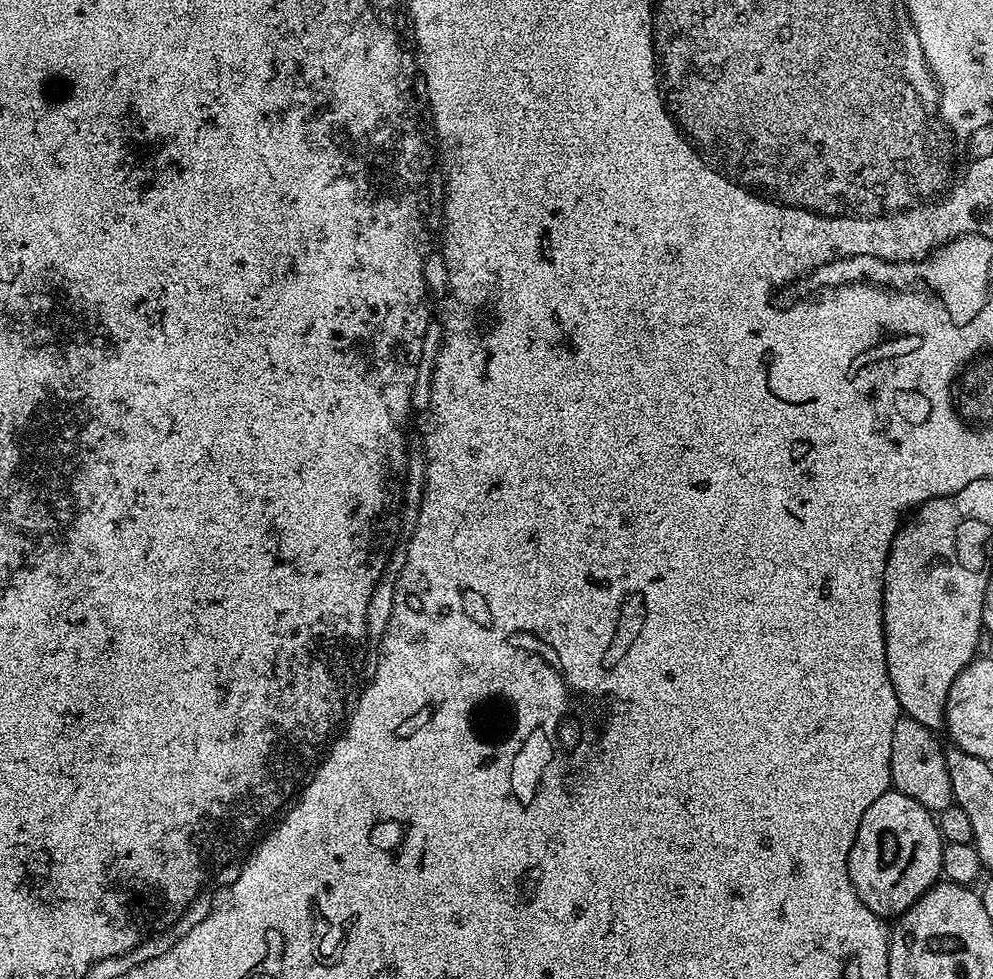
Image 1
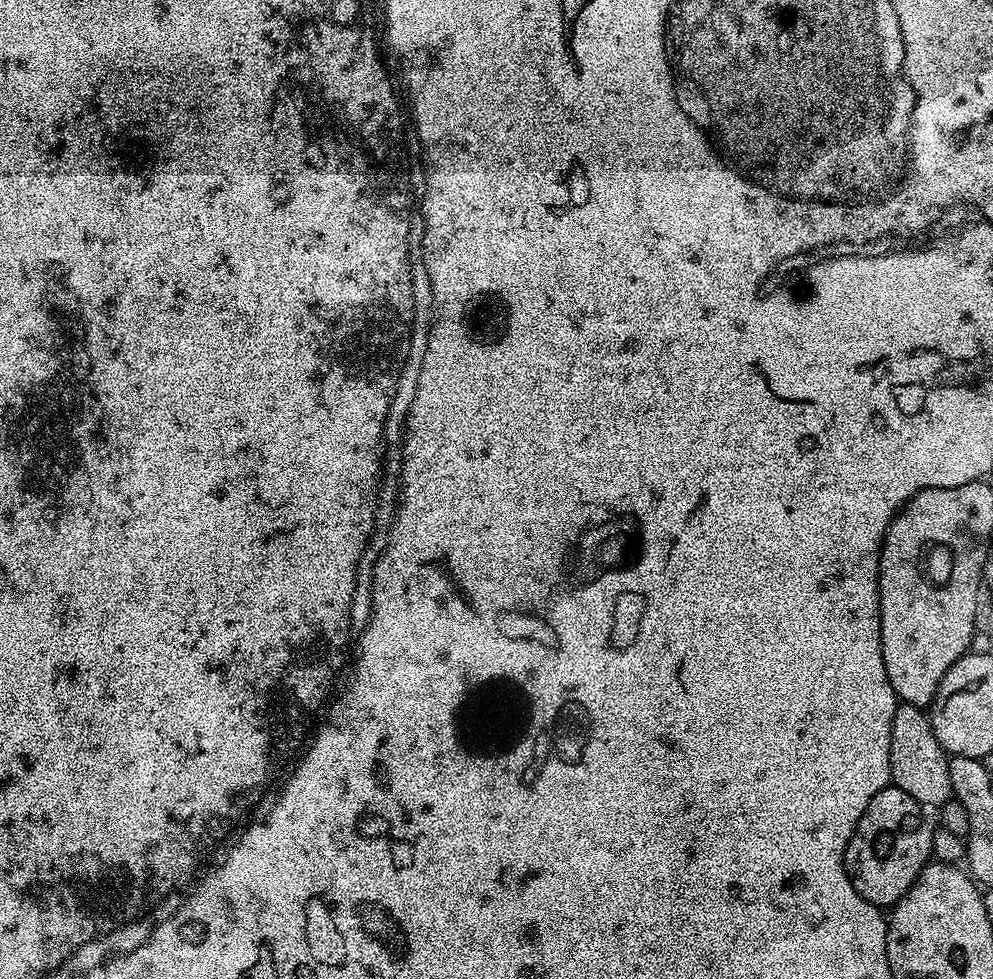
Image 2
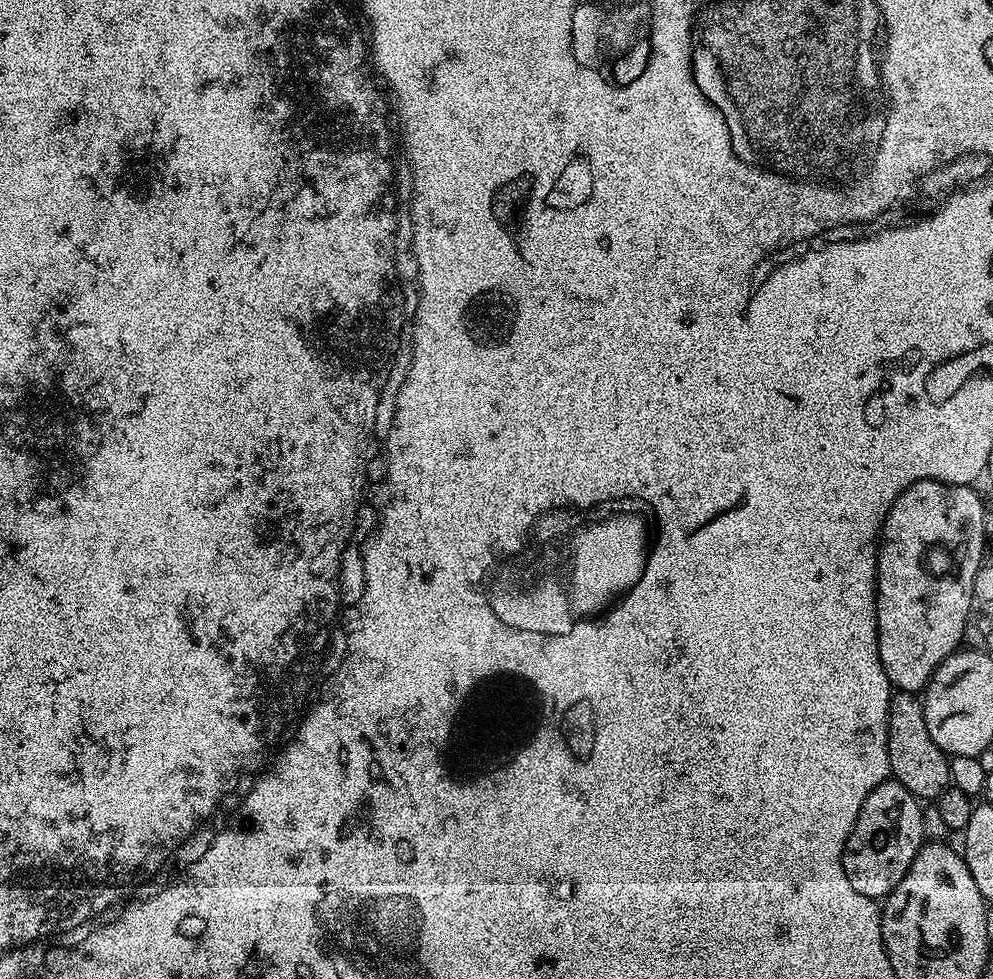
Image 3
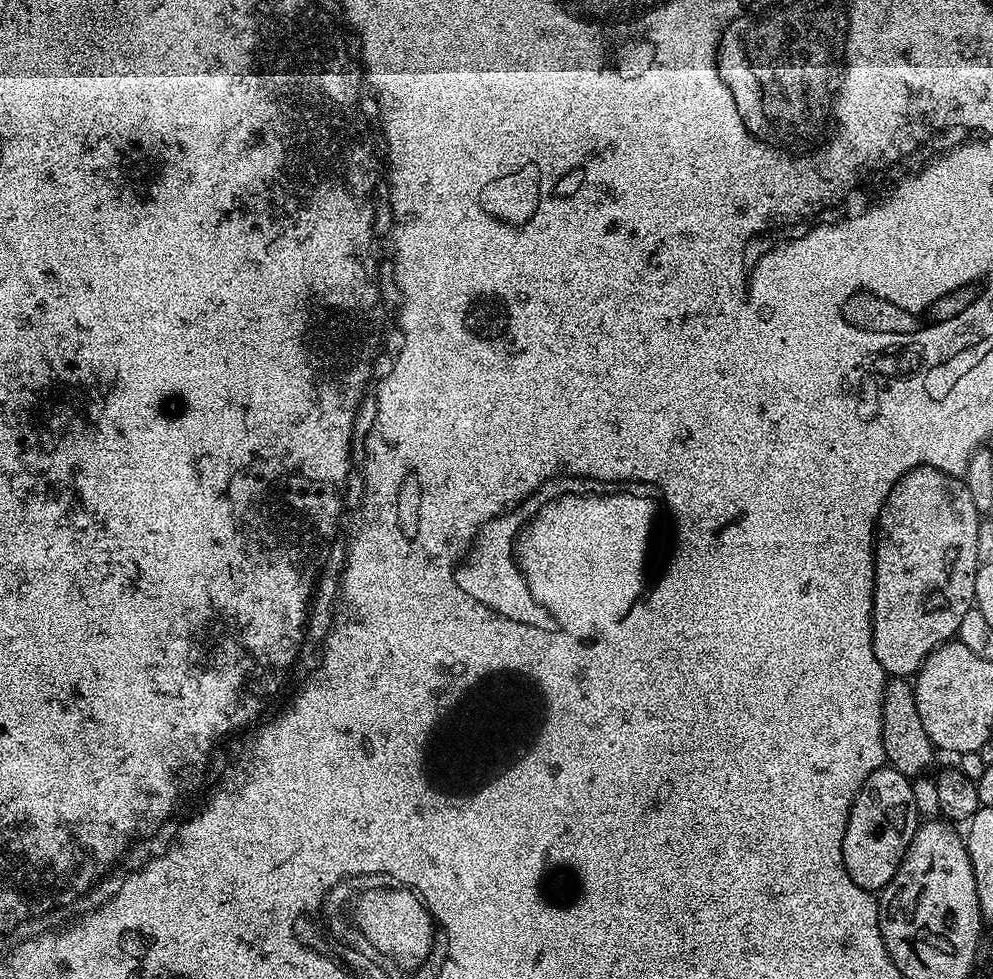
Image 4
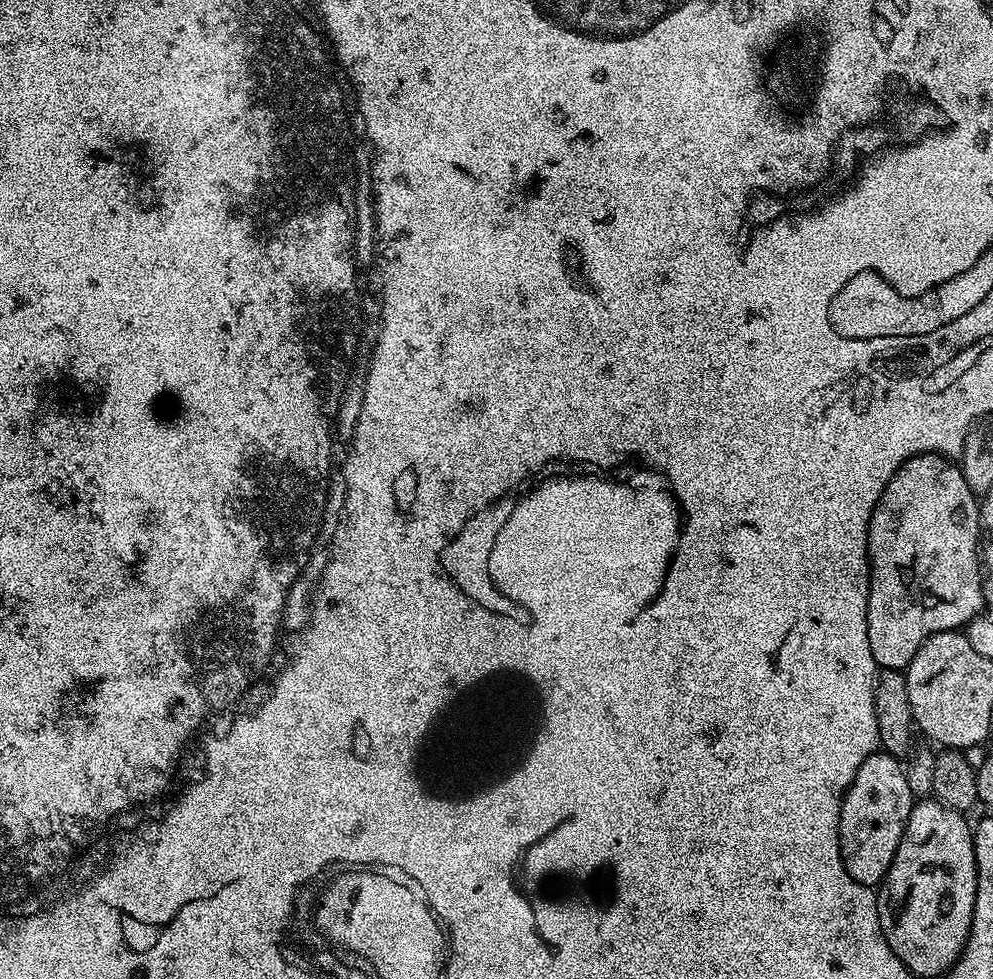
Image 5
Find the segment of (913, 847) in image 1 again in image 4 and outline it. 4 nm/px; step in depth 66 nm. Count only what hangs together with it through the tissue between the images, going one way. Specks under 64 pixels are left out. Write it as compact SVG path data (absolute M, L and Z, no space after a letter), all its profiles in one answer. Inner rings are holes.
M891 766L874 770L870 774L870 778L866 778L866 782L862 782L846 822L846 834L842 838L842 854L844 855L846 874L850 874L853 882L863 888L884 889L890 882L890 878L894 878L921 820L920 813L916 811L912 780Z

